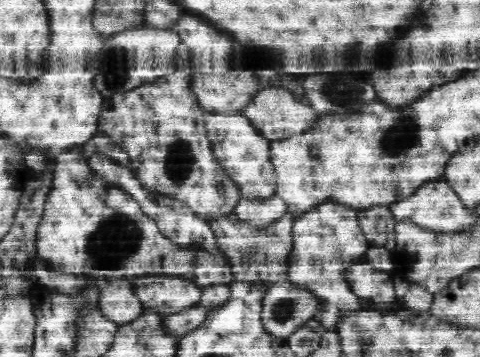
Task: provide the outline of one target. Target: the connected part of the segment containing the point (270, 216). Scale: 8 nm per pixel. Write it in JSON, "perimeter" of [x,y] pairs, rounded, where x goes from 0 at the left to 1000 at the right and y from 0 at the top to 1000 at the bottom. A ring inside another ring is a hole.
{"perimeter":[[[575,543],[548,563],[502,555],[485,585],[485,602],[535,641],[554,641],[598,597],[598,574]]]}

